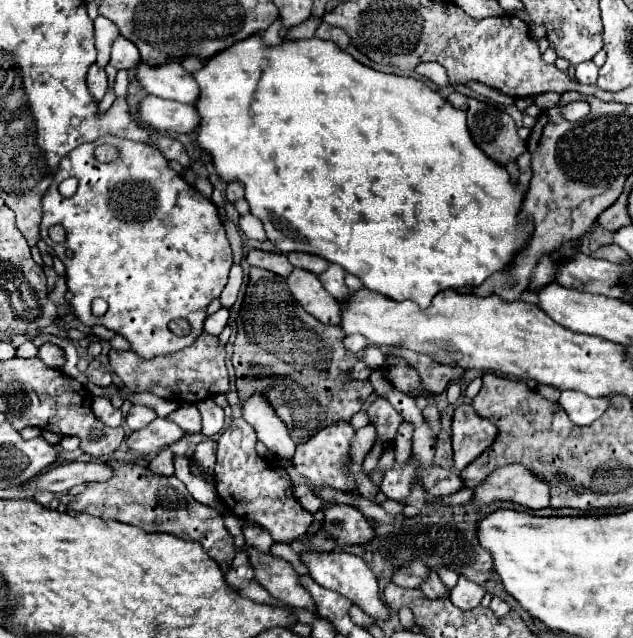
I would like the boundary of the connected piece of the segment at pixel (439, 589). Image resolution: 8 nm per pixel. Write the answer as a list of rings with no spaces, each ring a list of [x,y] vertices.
[[[434,569],[428,571],[428,577],[424,579],[424,585],[420,585],[420,591],[422,591],[428,599],[440,599],[440,597],[446,597],[446,595],[448,595],[446,585],[440,581],[440,577],[436,575]]]

